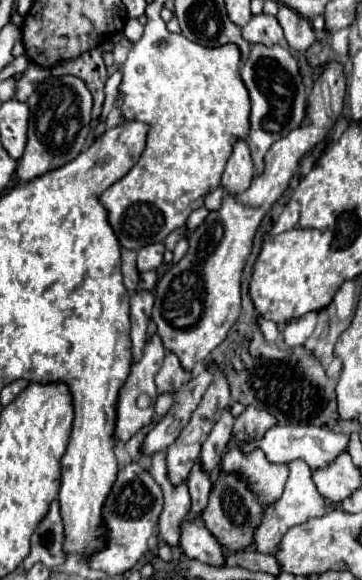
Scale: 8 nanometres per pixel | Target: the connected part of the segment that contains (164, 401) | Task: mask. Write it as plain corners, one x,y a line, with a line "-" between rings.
164,393
164,395
160,395
160,397
156,399
156,403
154,403
154,411
156,411
156,415
158,415
158,417
164,417
164,415
168,413
168,409
170,409
172,403
174,403
174,395
172,395
172,393

